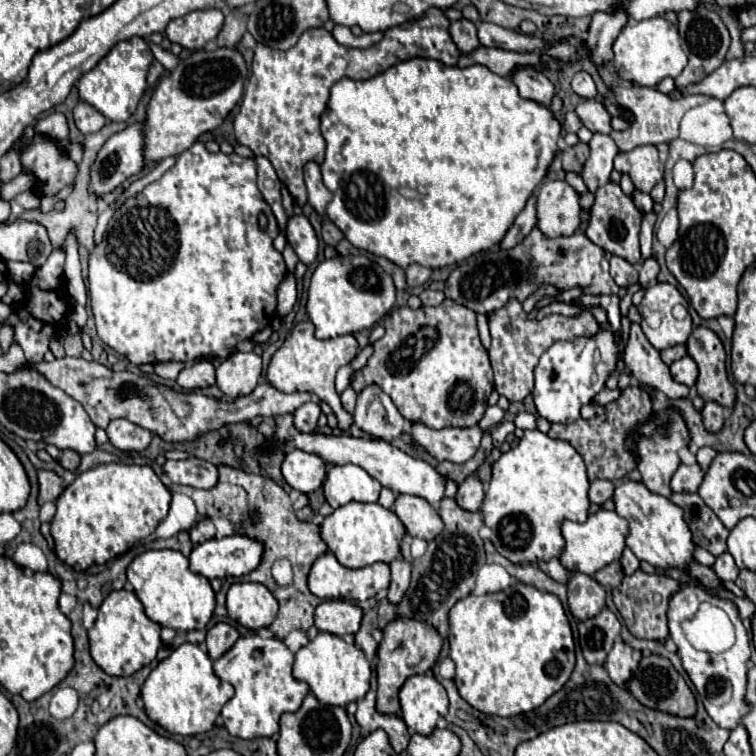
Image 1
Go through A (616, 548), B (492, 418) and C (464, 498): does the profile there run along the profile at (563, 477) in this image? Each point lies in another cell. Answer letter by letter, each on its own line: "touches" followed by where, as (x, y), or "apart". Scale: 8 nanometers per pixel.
A: touches (562, 533)
B: apart
C: touches (483, 498)

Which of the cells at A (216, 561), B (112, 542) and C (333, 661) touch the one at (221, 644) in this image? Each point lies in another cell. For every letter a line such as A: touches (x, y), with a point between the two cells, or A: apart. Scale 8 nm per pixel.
A: apart
B: apart
C: apart

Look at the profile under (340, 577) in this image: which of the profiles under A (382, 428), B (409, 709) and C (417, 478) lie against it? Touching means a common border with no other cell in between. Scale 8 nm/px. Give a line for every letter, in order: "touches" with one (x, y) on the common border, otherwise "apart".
A: apart
B: apart
C: apart

